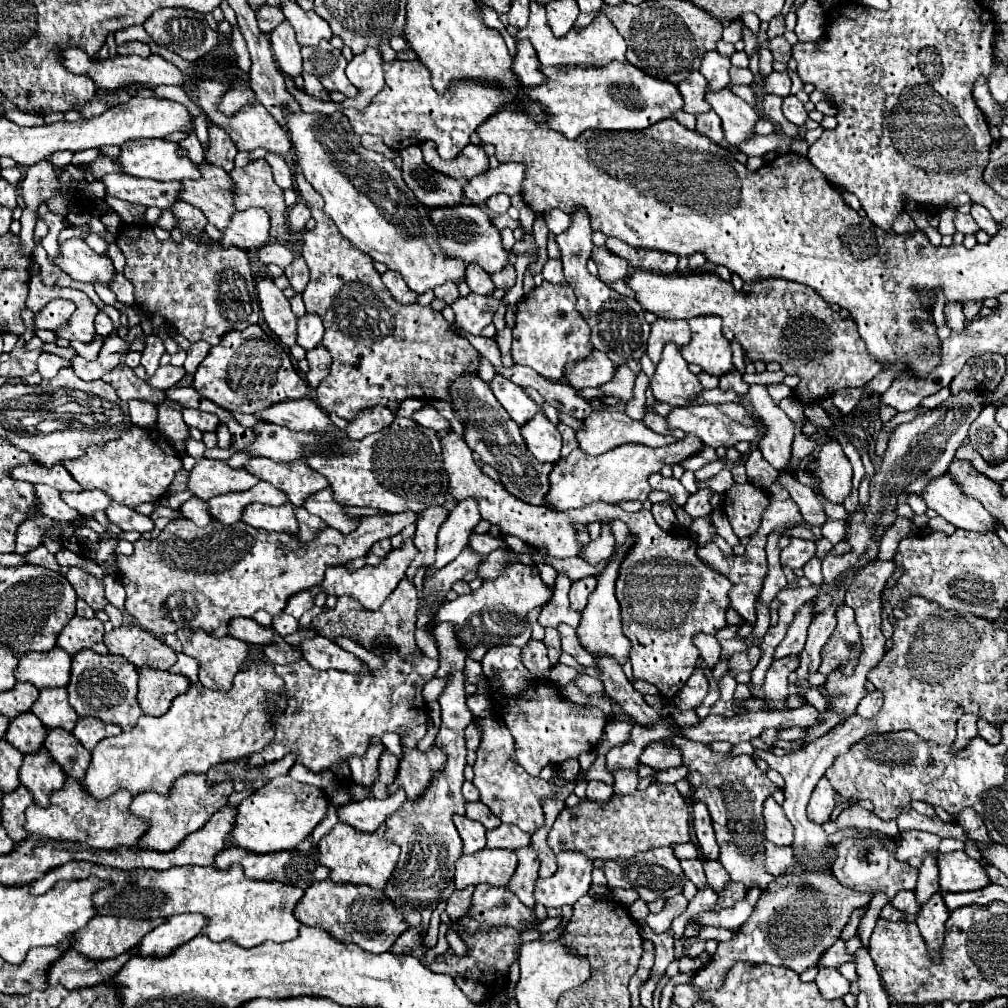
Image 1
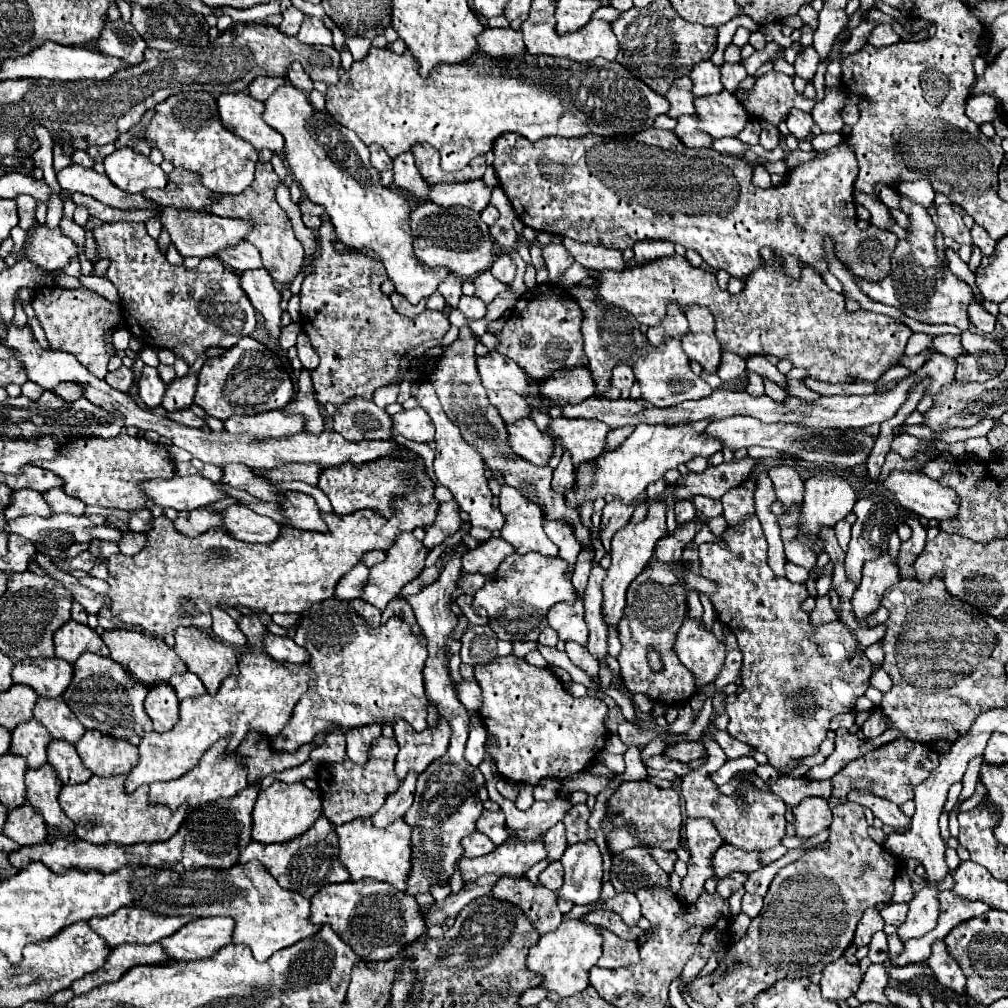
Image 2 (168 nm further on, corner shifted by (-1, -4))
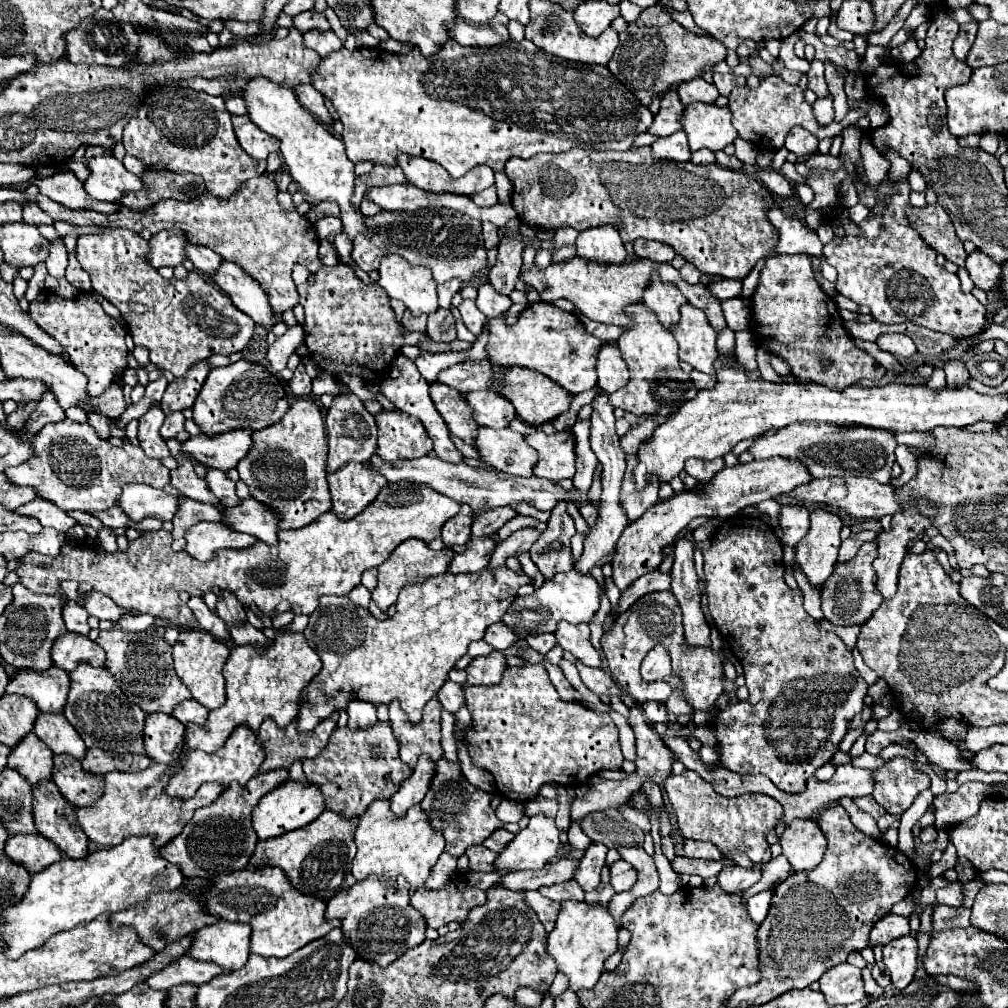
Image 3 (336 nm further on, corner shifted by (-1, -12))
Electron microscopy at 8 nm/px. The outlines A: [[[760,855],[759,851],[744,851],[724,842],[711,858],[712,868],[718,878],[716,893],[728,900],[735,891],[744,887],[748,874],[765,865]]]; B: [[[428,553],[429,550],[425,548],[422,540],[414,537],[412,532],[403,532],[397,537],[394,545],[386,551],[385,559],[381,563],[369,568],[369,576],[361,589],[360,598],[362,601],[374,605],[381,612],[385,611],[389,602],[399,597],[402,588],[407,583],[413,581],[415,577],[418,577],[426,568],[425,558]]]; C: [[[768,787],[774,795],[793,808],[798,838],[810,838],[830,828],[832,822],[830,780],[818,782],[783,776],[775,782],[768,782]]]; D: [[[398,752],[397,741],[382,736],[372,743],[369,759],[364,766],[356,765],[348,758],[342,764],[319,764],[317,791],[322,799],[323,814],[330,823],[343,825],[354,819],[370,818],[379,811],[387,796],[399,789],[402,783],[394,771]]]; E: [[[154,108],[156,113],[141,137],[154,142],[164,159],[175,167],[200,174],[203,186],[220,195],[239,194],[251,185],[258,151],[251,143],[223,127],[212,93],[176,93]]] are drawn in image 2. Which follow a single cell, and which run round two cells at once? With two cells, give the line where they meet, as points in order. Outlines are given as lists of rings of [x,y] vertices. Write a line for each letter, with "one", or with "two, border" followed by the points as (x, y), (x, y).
A: two, border (747, 874), (736, 871), (718, 879)
B: one
C: two, border (830, 801), (826, 798), (812, 795), (804, 798), (792, 807)
D: one
E: one

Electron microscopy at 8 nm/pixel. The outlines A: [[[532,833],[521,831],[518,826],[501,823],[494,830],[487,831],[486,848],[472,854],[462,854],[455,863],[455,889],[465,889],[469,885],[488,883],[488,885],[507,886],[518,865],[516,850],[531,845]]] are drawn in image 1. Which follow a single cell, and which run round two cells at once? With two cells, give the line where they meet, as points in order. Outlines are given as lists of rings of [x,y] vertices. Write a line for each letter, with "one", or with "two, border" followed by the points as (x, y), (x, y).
A: two, border (486, 848), (508, 848), (515, 852)

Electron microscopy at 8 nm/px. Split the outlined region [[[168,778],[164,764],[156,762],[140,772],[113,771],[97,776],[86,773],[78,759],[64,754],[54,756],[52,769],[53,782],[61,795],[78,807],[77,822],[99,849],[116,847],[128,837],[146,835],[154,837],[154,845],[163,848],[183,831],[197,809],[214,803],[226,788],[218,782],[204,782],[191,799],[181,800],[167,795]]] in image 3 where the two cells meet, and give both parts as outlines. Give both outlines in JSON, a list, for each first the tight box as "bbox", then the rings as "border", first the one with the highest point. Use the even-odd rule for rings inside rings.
[{"bbox":[52,755,104,808],"border":[[[71,755],[54,756],[52,780],[61,795],[78,808],[92,805],[104,792],[104,776],[86,773]]]},{"bbox":[77,762,226,849],"border":[[[156,762],[140,772],[106,773],[102,796],[88,807],[77,808],[77,822],[99,849],[116,847],[128,837],[146,835],[154,837],[154,845],[163,848],[183,831],[197,809],[214,803],[226,788],[218,782],[204,782],[191,799],[181,800],[167,795],[168,778],[164,764]]]}]

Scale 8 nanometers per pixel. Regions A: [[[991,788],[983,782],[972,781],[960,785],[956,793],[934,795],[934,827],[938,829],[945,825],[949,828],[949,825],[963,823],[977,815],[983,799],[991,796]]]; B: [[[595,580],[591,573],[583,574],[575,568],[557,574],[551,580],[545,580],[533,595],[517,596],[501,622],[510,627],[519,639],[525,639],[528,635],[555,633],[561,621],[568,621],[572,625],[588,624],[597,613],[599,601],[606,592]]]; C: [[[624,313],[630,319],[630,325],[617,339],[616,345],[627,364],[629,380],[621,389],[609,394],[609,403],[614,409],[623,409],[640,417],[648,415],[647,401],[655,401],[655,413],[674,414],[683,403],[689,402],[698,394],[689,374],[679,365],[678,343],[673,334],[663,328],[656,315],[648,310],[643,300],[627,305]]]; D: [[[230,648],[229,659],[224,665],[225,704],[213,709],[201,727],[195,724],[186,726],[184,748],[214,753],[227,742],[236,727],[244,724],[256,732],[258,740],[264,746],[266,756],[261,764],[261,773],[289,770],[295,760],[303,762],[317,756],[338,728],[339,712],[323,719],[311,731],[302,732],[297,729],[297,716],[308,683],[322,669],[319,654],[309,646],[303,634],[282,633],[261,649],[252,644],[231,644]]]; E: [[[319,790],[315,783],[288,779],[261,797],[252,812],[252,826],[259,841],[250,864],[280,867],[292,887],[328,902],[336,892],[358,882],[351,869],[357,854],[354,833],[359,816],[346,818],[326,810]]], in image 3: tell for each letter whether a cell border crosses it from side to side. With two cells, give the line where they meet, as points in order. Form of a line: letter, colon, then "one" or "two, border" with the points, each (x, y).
A: one
B: one
C: one
D: two, border (296, 721), (291, 721), (284, 726), (278, 726), (268, 717), (259, 726), (257, 732)
E: two, border (326, 810), (323, 810), (307, 825), (289, 830), (277, 837), (259, 840)

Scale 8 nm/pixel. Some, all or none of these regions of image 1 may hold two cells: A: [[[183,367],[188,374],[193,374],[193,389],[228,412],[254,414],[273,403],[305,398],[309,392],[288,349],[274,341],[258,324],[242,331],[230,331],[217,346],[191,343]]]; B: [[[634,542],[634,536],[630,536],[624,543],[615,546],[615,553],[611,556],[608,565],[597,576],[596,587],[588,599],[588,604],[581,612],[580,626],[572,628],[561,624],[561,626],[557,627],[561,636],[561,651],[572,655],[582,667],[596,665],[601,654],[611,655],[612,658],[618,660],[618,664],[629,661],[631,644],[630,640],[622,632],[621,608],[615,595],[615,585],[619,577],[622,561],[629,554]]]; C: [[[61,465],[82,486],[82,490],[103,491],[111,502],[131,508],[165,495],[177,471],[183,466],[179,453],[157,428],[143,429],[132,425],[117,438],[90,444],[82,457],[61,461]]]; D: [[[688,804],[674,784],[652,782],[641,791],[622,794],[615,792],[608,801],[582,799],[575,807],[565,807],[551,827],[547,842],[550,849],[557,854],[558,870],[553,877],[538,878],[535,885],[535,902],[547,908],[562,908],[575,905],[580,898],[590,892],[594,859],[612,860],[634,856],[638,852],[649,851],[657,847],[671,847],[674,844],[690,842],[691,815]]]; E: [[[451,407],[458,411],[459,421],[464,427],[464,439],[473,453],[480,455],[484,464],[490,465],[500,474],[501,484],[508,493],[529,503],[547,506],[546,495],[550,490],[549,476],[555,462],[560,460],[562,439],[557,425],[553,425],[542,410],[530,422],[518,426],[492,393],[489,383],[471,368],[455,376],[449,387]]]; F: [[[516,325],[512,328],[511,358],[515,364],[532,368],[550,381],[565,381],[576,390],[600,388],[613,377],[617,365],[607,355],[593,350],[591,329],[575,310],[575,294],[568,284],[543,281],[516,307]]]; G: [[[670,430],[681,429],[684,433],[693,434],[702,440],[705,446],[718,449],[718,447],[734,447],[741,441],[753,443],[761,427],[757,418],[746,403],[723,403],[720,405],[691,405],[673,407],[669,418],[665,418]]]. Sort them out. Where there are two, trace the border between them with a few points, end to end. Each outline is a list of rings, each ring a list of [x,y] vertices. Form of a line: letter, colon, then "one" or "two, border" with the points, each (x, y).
A: two, border (211, 346), (209, 352), (192, 373)
B: two, border (576, 628), (579, 642), (596, 659)
C: one
D: two, border (557, 854), (562, 850), (581, 850), (592, 860)
E: two, border (520, 426), (519, 433), (525, 443), (525, 447), (541, 462), (547, 461), (553, 464)
F: two, border (592, 349), (584, 358), (570, 362), (563, 369), (563, 380)
G: one

